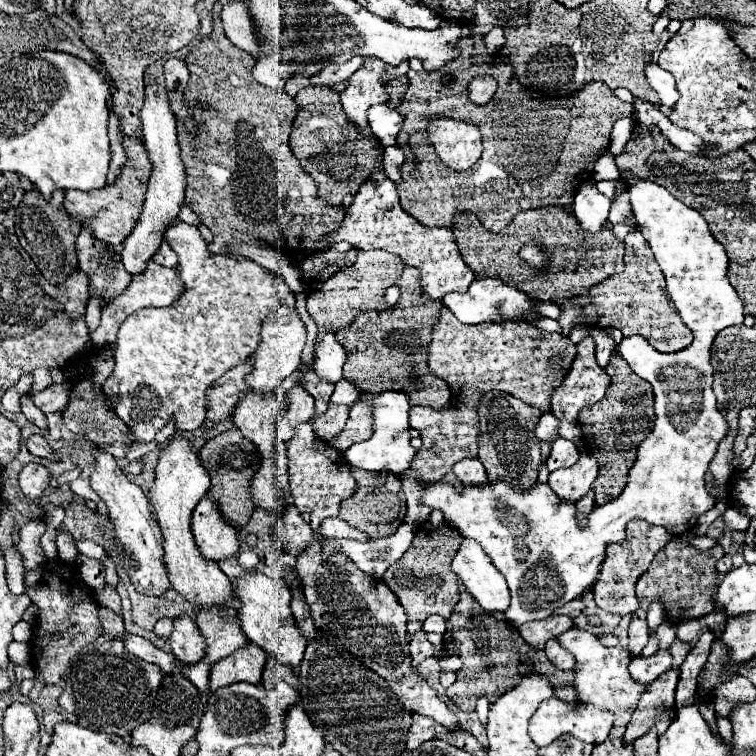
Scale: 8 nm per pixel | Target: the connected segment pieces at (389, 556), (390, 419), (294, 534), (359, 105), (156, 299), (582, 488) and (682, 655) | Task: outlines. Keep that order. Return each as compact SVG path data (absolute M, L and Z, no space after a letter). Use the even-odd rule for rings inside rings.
M399 526L397 532L381 540L347 540L347 538L325 538L323 562L327 564L335 554L345 554L359 570L373 578L383 578L387 568L397 562L411 546L415 526Z
M361 392L359 400L367 402L373 408L373 420L375 420L375 434L373 438L369 438L367 442L361 444L353 444L347 452L345 458L353 468L363 468L363 470L371 470L377 472L381 468L389 468L393 470L393 474L403 474L403 470L409 468L409 396L405 396L403 392L381 392L381 394L369 394L369 392Z
M295 506L285 514L285 518L281 520L281 526L275 526L275 532L279 542L287 544L287 554L295 558L301 554L305 546L313 542L313 530L309 528L309 524L305 524L305 520L295 510Z
M367 58L363 70L357 70L349 86L341 92L341 104L349 120L359 126L361 134L371 134L369 122L367 122L367 110L375 104L385 104L389 102L389 94L385 90L385 82L381 80L383 72L389 72L396 76L404 76L409 71L409 61L405 60L399 66L392 67L383 64L377 58Z
M149 262L147 266L147 272L141 274L141 278L131 278L131 284L129 288L125 290L125 294L121 294L121 298L115 298L111 304L107 304L101 312L101 324L99 328L93 332L91 336L91 342L95 346L107 346L107 344L113 344L115 338L117 338L117 330L119 326L123 324L123 320L141 310L141 308L147 308L147 306L169 306L173 304L181 294L185 292L185 284L181 282L177 270L173 268L165 268L161 264L155 264L155 262Z
M581 452L579 462L549 474L549 486L561 500L579 502L591 490L597 472L597 460L589 452Z
M673 642L669 652L673 656L673 668L679 668L683 664L683 660L687 658L687 654L691 652L691 646L685 644L685 642Z

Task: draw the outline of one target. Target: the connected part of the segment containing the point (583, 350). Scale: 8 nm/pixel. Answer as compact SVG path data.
M583 338L577 344L577 356L565 382L553 392L551 410L557 418L577 420L581 408L599 402L609 386L607 372L593 358L593 338Z

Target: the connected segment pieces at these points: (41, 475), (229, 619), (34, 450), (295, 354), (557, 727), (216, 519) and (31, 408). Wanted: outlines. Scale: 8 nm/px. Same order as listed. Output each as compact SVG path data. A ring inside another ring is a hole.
M31 462L19 474L19 486L27 500L39 500L41 494L49 488L51 474L41 462Z
M227 606L201 608L195 624L205 636L205 642L207 642L205 658L209 664L215 664L217 660L227 658L229 654L245 646L245 634L239 626L237 612Z
M31 436L25 446L27 446L27 450L29 450L33 456L41 456L41 458L59 462L59 456L53 452L53 448L49 446L49 442L47 442L43 436Z
M281 306L273 314L269 314L261 326L261 342L253 352L253 372L247 376L249 388L261 394L271 394L289 374L299 368L305 340L307 330L295 308Z
M551 696L549 700L541 702L537 712L533 714L529 722L529 734L537 746L549 746L553 740L557 740L563 734L571 734L573 738L579 738L589 744L601 744L605 742L609 730L613 726L613 712L597 706L587 706L581 702L565 702L557 696Z
M211 496L197 504L191 524L195 542L205 558L219 562L223 558L237 554L237 528L223 518L219 506L211 500Z
M27 394L21 396L21 412L23 412L25 418L27 418L29 422L33 422L35 426L41 426L41 428L47 426L47 418L45 418L45 414L33 404L33 400L31 400Z

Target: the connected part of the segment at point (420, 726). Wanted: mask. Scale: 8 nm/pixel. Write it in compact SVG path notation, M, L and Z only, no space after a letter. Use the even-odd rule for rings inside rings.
M413 714L413 726L407 734L407 748L419 748L425 740L433 740L437 738L439 734L445 734L447 730L439 724L439 722L433 722L431 718L425 718L425 716L419 716L419 714Z

